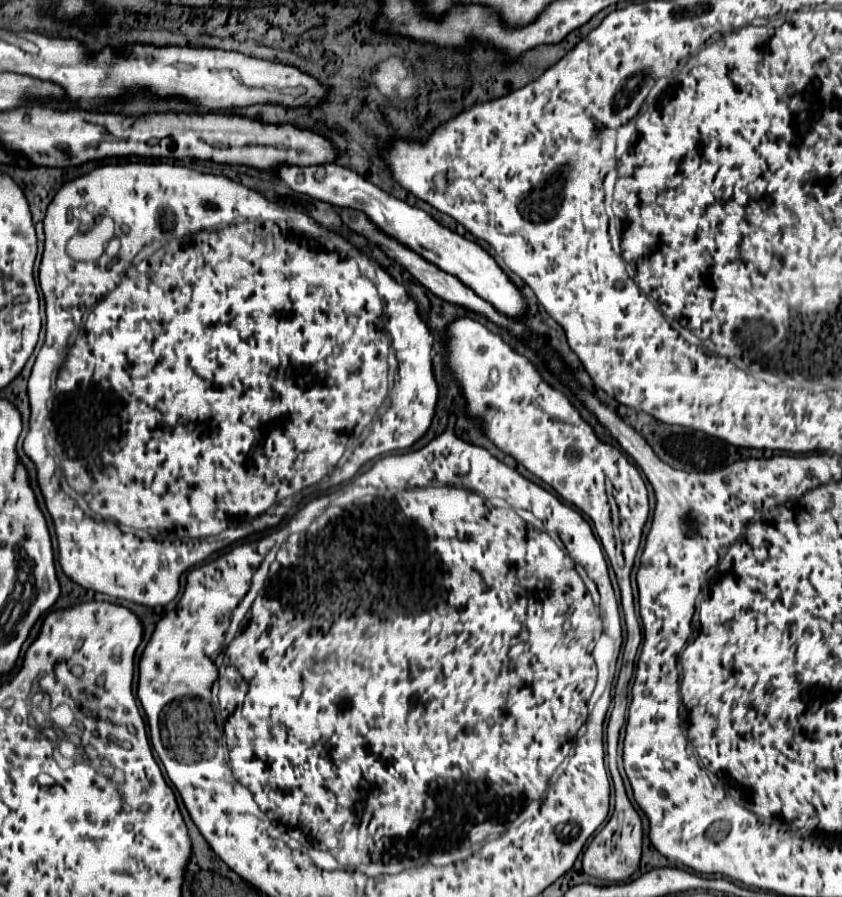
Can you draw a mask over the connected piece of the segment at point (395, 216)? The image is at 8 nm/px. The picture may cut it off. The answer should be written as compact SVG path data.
M336 163L326 165L314 165L314 167L278 167L278 175L288 187L292 187L298 193L306 193L314 199L326 201L336 207L352 207L356 211L362 211L372 219L384 233L390 237L396 237L402 245L410 247L442 271L458 277L466 287L470 287L478 297L484 297L488 303L496 307L496 311L510 315L510 317L524 317L526 315L526 303L516 289L516 285L502 273L502 269L496 265L496 261L474 241L468 241L460 237L458 233L438 225L428 213L424 213L418 207L410 207L408 203L388 195L386 191L380 191L376 185L368 183L366 179L360 179L356 171L348 171L346 167L340 167Z

